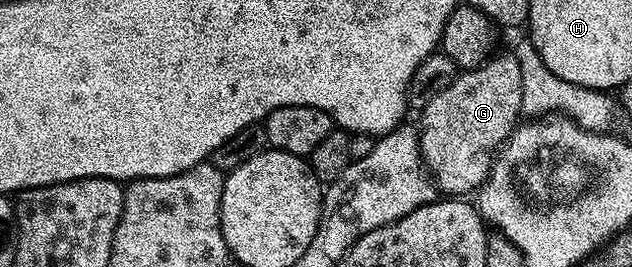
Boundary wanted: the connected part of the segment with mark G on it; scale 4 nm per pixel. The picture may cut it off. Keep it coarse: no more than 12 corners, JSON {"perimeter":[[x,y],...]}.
{"perimeter":[[515,54],[458,73],[420,111],[442,195],[481,189],[522,117]]}

